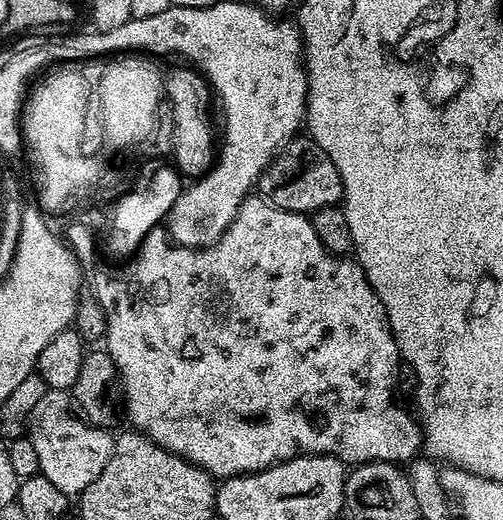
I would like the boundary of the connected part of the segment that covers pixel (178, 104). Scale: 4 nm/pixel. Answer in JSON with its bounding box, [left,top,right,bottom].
[165,65,216,179]

